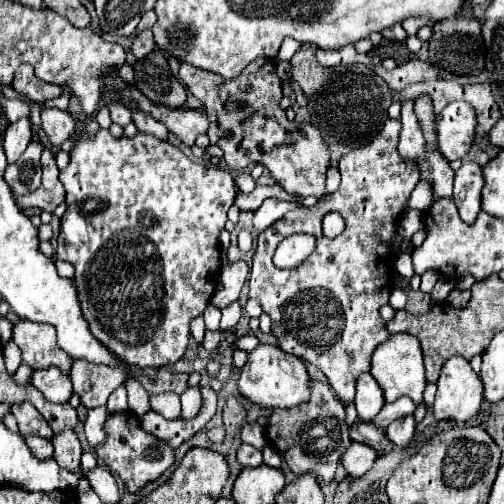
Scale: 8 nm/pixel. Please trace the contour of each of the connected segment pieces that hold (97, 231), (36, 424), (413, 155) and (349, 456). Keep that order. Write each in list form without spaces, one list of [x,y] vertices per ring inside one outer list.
[[[99,128],[91,138],[81,136],[79,142],[75,142],[71,150],[71,162],[67,168],[59,172],[59,180],[67,190],[67,210],[61,218],[61,232],[57,238],[57,258],[71,262],[75,266],[75,286],[77,286],[77,298],[83,310],[85,320],[89,322],[91,334],[107,346],[117,358],[121,358],[129,366],[139,366],[139,368],[159,368],[159,366],[169,366],[175,364],[177,360],[183,358],[187,344],[189,344],[189,324],[193,318],[201,316],[205,306],[209,304],[217,284],[219,284],[219,270],[221,270],[221,242],[219,242],[219,232],[225,228],[227,222],[227,210],[233,204],[237,190],[235,190],[235,180],[233,174],[225,168],[215,168],[207,166],[199,160],[187,158],[179,148],[171,146],[169,142],[163,142],[155,138],[153,134],[147,132],[137,132],[135,136],[121,136],[115,138],[111,136],[109,130]]]
[[[29,402],[13,404],[11,412],[17,418],[19,430],[21,430],[23,436],[25,434],[37,434],[37,436],[43,436],[43,438],[51,438],[53,436],[51,426],[47,424],[47,420],[39,414],[39,410],[33,404],[29,404]]]
[[[403,102],[401,110],[401,136],[397,144],[397,152],[409,164],[413,164],[423,182],[431,184],[433,200],[453,198],[453,168],[445,160],[439,150],[429,150],[423,138],[423,130],[413,112],[413,102]]]
[[[351,442],[349,450],[341,456],[341,464],[347,470],[351,478],[361,478],[377,460],[377,452],[373,452],[371,446],[365,446],[361,442]]]

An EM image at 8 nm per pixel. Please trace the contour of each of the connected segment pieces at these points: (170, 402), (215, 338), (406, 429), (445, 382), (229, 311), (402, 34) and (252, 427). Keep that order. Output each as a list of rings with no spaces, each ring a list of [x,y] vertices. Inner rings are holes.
[[[161,392],[157,396],[151,396],[151,408],[167,420],[175,420],[181,416],[181,404],[175,392]]]
[[[207,330],[207,334],[205,334],[205,340],[203,340],[203,348],[207,350],[207,352],[213,352],[217,346],[219,346],[219,342],[221,342],[221,332],[211,332],[211,330]]]
[[[405,416],[405,418],[391,422],[389,428],[387,428],[387,434],[389,434],[389,440],[395,446],[407,446],[411,442],[413,434],[415,434],[415,418]]]
[[[461,356],[449,358],[437,380],[437,396],[433,414],[437,420],[465,422],[475,416],[483,402],[483,386],[479,374],[473,372],[469,360]]]
[[[233,302],[231,306],[227,306],[223,310],[223,318],[221,318],[221,332],[225,330],[231,330],[241,318],[241,304],[239,302]]]
[[[396,23],[390,28],[381,31],[381,35],[384,39],[393,40],[397,42],[403,42],[407,38],[407,33],[401,26],[401,23]]]
[[[257,422],[255,424],[245,424],[243,430],[241,430],[241,440],[245,444],[251,444],[255,448],[265,448],[267,446],[267,440],[265,440],[265,428],[259,426]]]

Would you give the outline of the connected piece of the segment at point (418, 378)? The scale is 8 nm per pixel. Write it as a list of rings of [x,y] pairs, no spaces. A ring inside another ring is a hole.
[[[397,334],[389,336],[377,350],[373,352],[371,358],[371,374],[377,380],[377,384],[385,392],[385,400],[393,402],[399,396],[409,396],[413,398],[415,404],[423,402],[423,390],[425,390],[425,370],[423,370],[423,356],[421,356],[421,346],[417,338],[409,334]]]

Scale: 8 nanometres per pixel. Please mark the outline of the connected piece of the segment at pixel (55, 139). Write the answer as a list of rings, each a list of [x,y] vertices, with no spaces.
[[[41,108],[41,126],[51,142],[51,146],[59,148],[65,140],[71,138],[75,120],[67,110],[57,110],[57,108]]]

